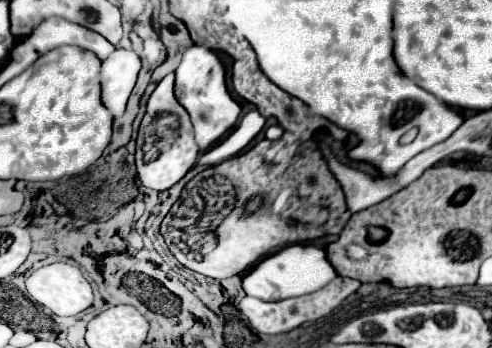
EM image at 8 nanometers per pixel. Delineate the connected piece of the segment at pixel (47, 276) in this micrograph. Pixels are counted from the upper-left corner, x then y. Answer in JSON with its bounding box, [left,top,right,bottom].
[27,262,93,316]

